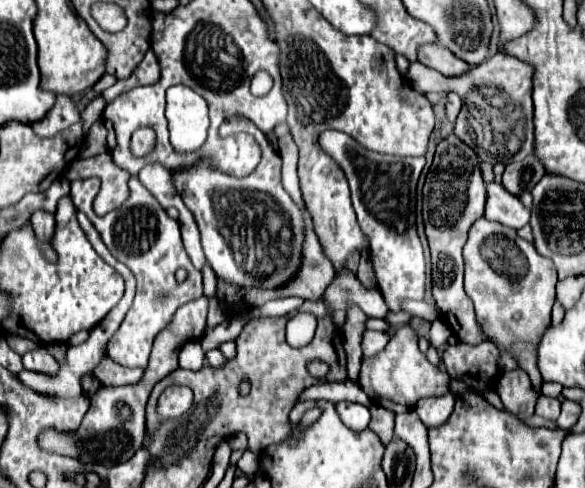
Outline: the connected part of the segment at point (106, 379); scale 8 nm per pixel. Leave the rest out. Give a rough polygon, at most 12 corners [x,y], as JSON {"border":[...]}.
{"border":[[108,357],[94,375],[102,385],[132,385],[142,379],[142,369],[122,367]]}

